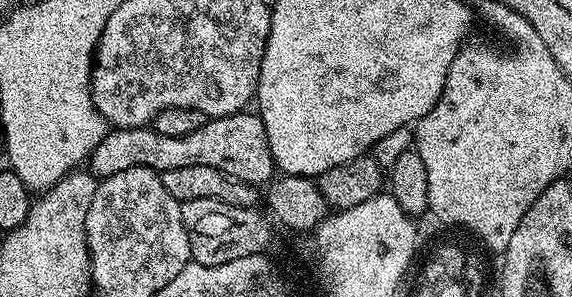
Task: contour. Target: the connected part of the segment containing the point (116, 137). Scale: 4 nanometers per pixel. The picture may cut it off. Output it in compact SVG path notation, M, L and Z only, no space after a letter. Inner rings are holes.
M255 111L234 113L228 117L210 118L198 131L192 131L190 135L161 135L154 127L112 128L105 135L105 139L101 139L101 143L97 143L97 147L91 153L90 165L92 169L90 172L99 179L117 175L118 172L126 171L129 168L153 169L162 175L165 171L173 171L176 167L214 167L216 171L229 175L233 181L244 181L246 185L256 187L266 186L277 173L273 151L269 147L269 135L265 135L265 123Z

